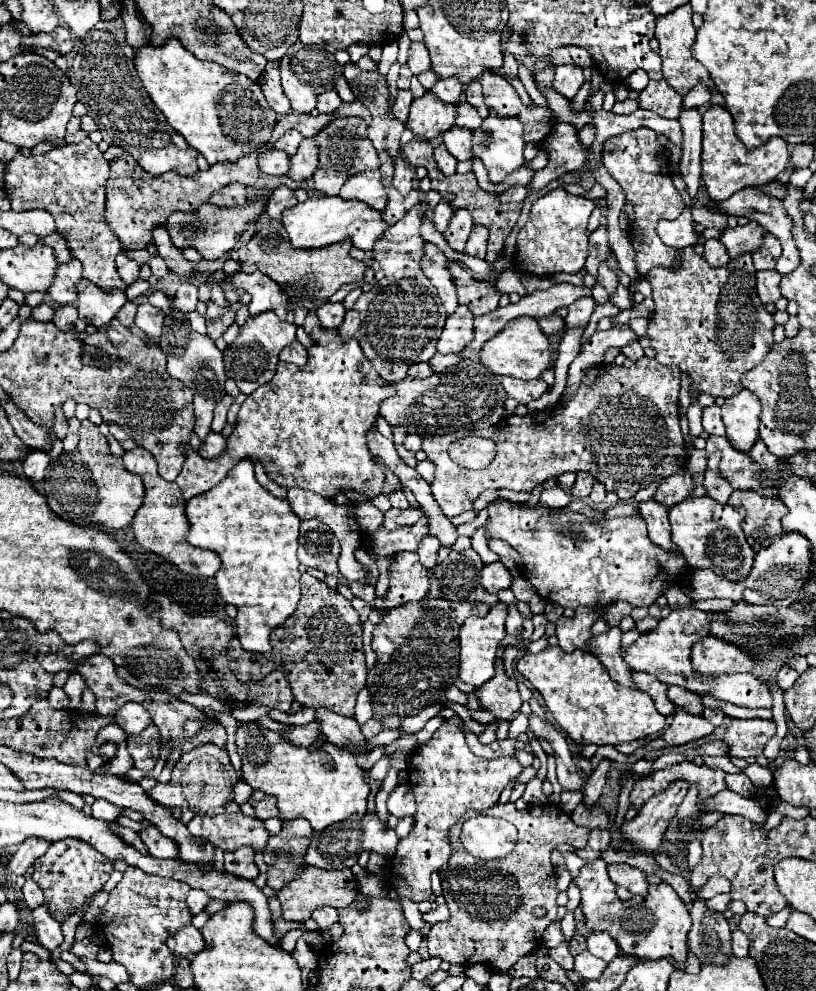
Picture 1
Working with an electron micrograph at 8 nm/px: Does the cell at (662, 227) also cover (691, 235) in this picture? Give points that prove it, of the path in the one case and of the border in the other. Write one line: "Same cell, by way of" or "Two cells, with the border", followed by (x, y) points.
Same cell, by way of (677, 233)

